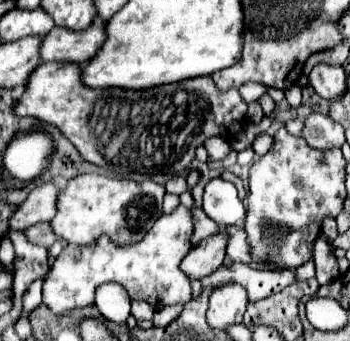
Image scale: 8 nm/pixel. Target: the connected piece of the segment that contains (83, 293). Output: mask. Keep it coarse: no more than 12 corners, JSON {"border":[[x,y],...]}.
{"border":[[180,204],[140,242],[68,244],[44,278],[54,314],[118,282],[132,300],[186,304],[192,214]]}

